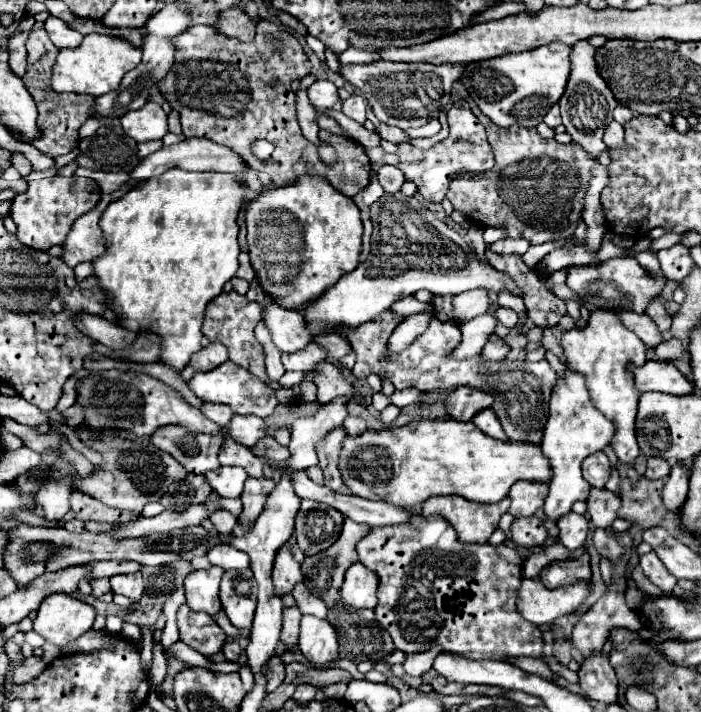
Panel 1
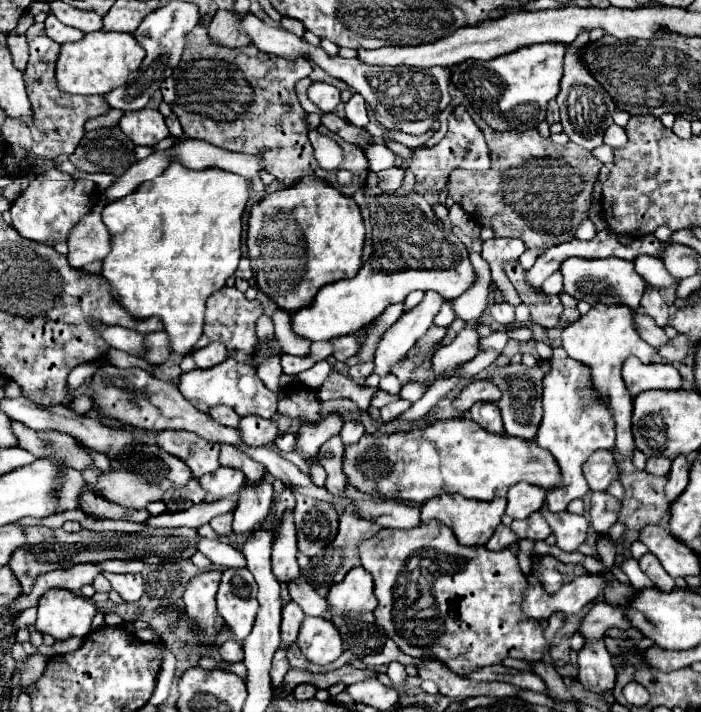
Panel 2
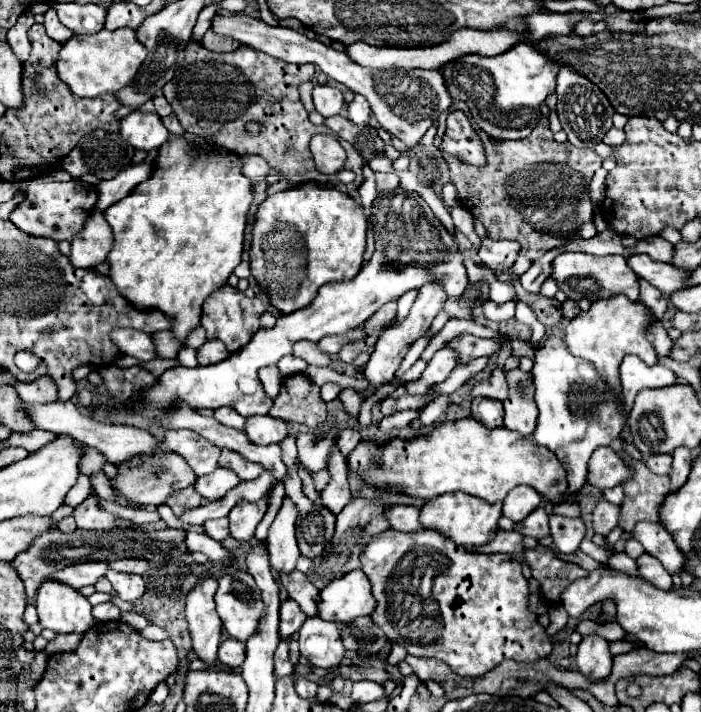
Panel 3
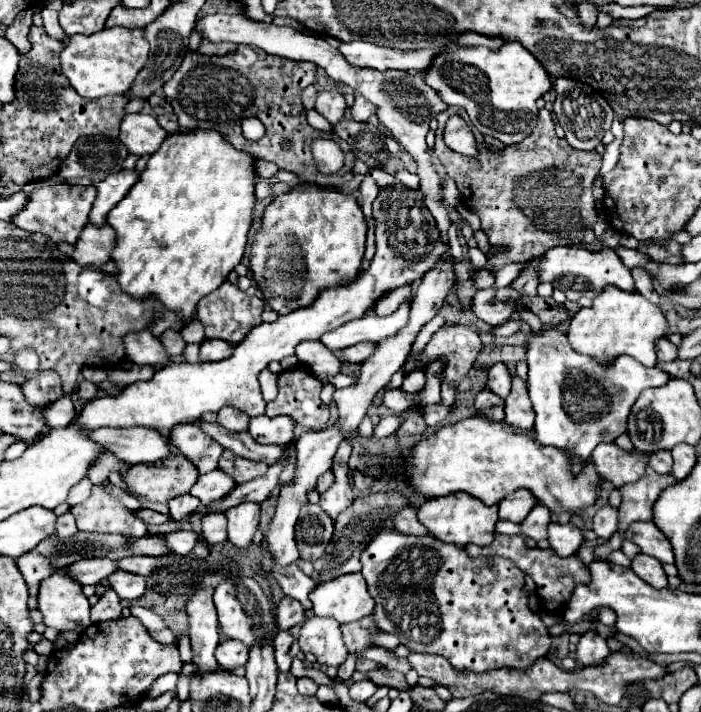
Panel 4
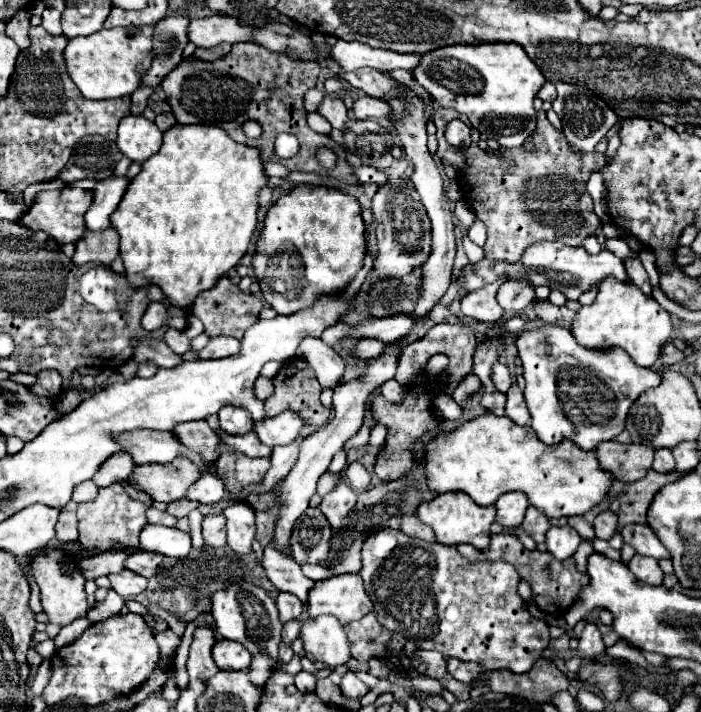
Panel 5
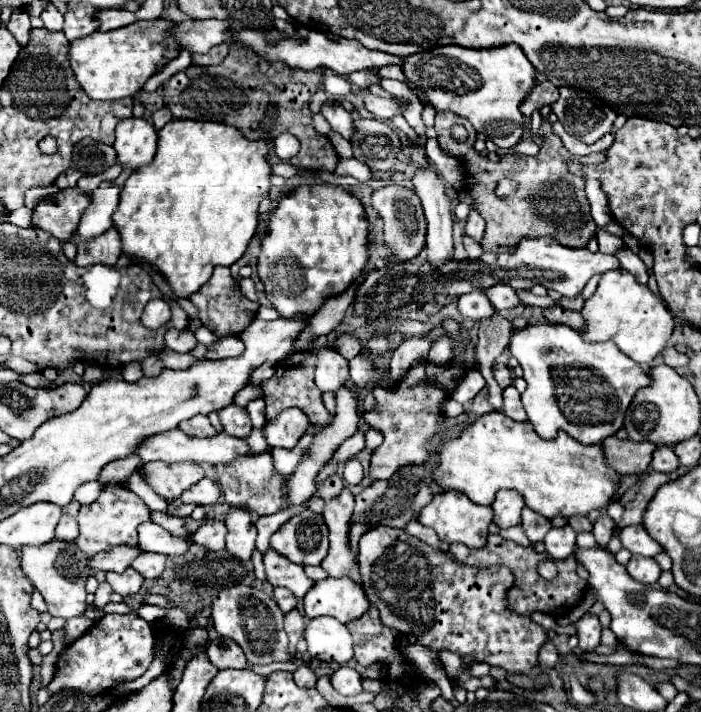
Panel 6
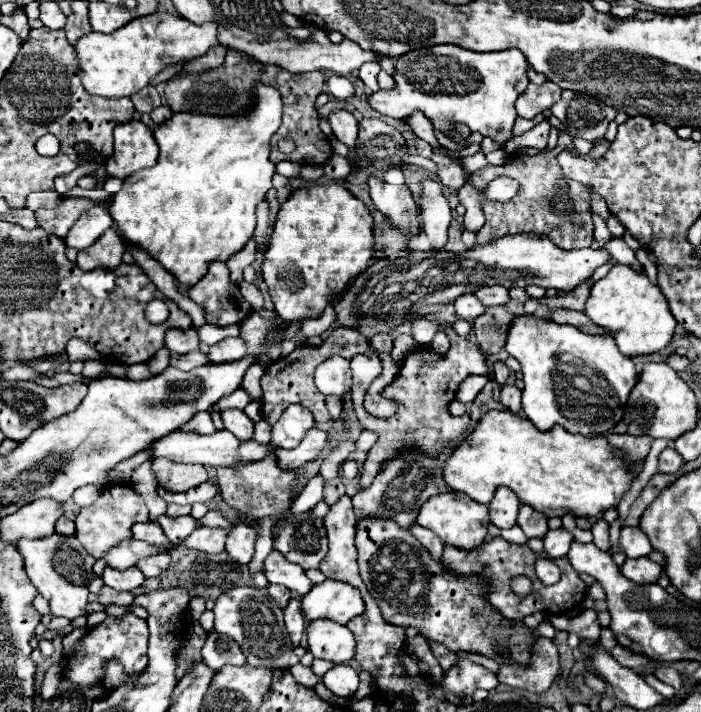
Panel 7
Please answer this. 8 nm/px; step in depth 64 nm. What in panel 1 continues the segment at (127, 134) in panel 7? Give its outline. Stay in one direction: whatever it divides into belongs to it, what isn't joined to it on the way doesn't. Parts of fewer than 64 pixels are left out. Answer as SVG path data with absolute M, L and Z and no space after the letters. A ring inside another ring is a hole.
M146 102L140 110L126 112L120 120L124 132L136 142L162 140L168 134L168 116L156 102Z

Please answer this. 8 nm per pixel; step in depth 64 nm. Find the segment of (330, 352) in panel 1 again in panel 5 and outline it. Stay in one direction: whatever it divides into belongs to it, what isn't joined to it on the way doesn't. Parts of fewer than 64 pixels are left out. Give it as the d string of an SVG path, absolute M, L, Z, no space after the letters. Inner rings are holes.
M364 338L360 340L348 354L356 360L368 360L368 358L376 358L380 352L384 350L384 344L380 340L372 340L372 338Z

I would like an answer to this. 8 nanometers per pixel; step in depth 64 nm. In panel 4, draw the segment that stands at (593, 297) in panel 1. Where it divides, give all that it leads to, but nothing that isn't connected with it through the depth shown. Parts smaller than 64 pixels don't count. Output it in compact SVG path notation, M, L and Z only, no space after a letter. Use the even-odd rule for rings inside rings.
M558 246L548 250L544 256L528 262L530 266L540 266L540 280L556 284L558 290L566 294L570 300L578 300L584 294L600 294L606 286L616 286L624 292L636 292L632 272L622 264L620 256L614 250L604 252L588 252L574 246Z

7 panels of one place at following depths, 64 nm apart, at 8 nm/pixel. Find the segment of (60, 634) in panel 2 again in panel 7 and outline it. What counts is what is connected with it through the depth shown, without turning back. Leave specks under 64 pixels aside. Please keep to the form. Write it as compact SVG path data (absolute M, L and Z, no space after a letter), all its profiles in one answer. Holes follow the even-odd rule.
M48 536L42 540L18 540L18 550L24 556L24 570L30 578L30 582L36 586L36 590L48 598L50 610L54 616L64 616L68 620L74 620L78 616L86 616L86 604L88 604L88 582L94 576L92 566L96 558L88 556L84 552L84 546L76 536Z

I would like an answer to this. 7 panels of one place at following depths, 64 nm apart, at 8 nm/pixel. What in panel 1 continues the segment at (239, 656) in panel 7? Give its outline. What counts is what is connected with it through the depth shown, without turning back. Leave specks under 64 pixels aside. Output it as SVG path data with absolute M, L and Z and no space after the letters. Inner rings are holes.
M228 640L226 644L224 644L224 650L222 650L222 654L226 656L226 660L230 660L230 662L238 662L240 660L240 656L242 656L242 646L236 642L236 640Z

